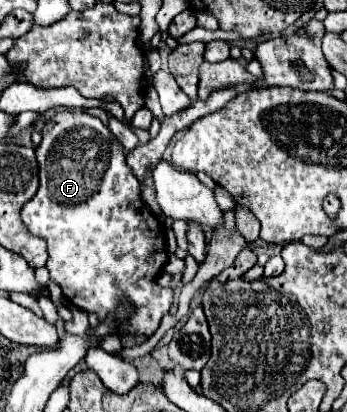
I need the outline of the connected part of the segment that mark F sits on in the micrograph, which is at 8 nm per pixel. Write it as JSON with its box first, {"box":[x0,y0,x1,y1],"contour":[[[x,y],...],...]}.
{"box":[20,110,174,338],"contour":[[[62,110],[44,124],[42,142],[36,148],[36,160],[40,168],[40,186],[34,198],[22,206],[20,218],[28,232],[40,236],[48,246],[46,268],[50,270],[50,280],[62,288],[62,296],[68,298],[70,304],[96,314],[100,324],[106,322],[106,318],[114,318],[118,306],[122,308],[124,304],[126,308],[128,302],[128,318],[122,320],[118,328],[126,336],[150,338],[174,302],[172,288],[162,288],[156,282],[164,272],[168,246],[160,218],[154,216],[140,198],[140,182],[126,164],[122,144],[110,134],[108,126],[104,126],[100,118],[84,112]]]}

